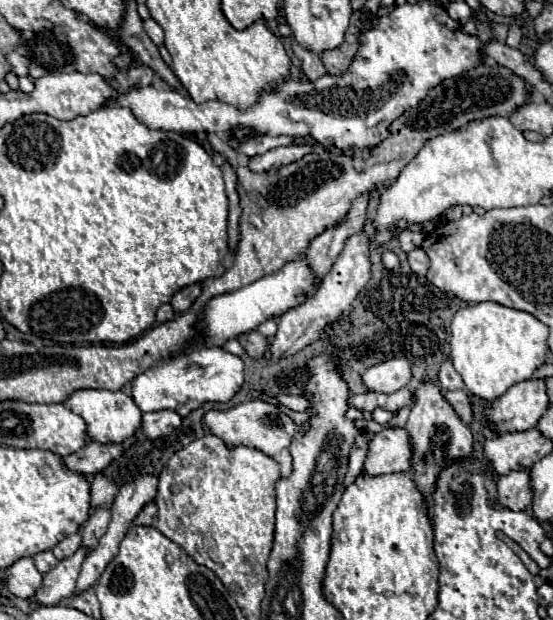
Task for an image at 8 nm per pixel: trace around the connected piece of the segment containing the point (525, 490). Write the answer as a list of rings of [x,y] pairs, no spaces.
[[[512,471],[504,477],[498,477],[498,503],[512,511],[530,511],[532,493],[528,487],[528,473]]]

